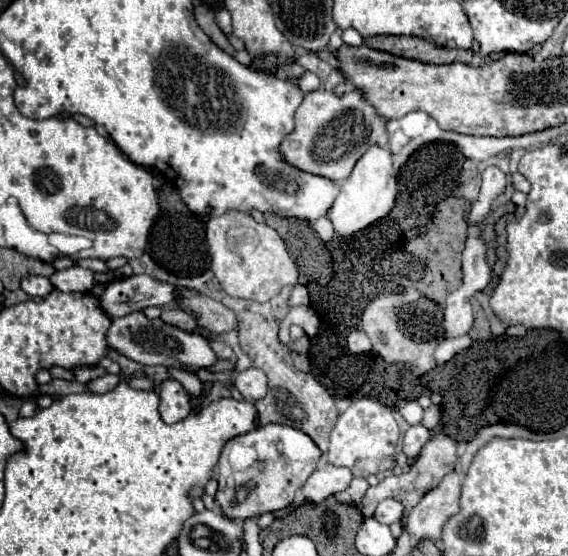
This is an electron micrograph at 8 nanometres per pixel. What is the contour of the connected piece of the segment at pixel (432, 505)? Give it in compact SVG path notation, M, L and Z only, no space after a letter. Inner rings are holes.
M447 473L437 487L421 497L407 519L407 531L417 539L439 539L445 521L459 511L463 473Z

